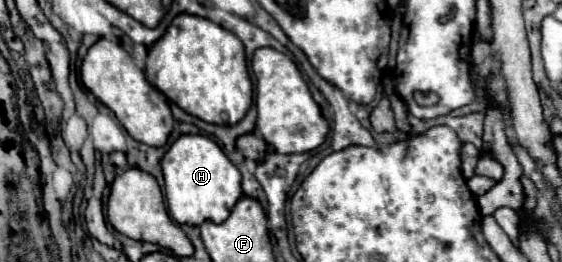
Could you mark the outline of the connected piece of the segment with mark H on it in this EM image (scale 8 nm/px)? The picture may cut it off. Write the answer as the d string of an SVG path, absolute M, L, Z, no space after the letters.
M181 135L161 157L165 177L165 199L177 223L201 225L203 221L223 223L243 195L241 173L227 159L221 147L205 135Z

